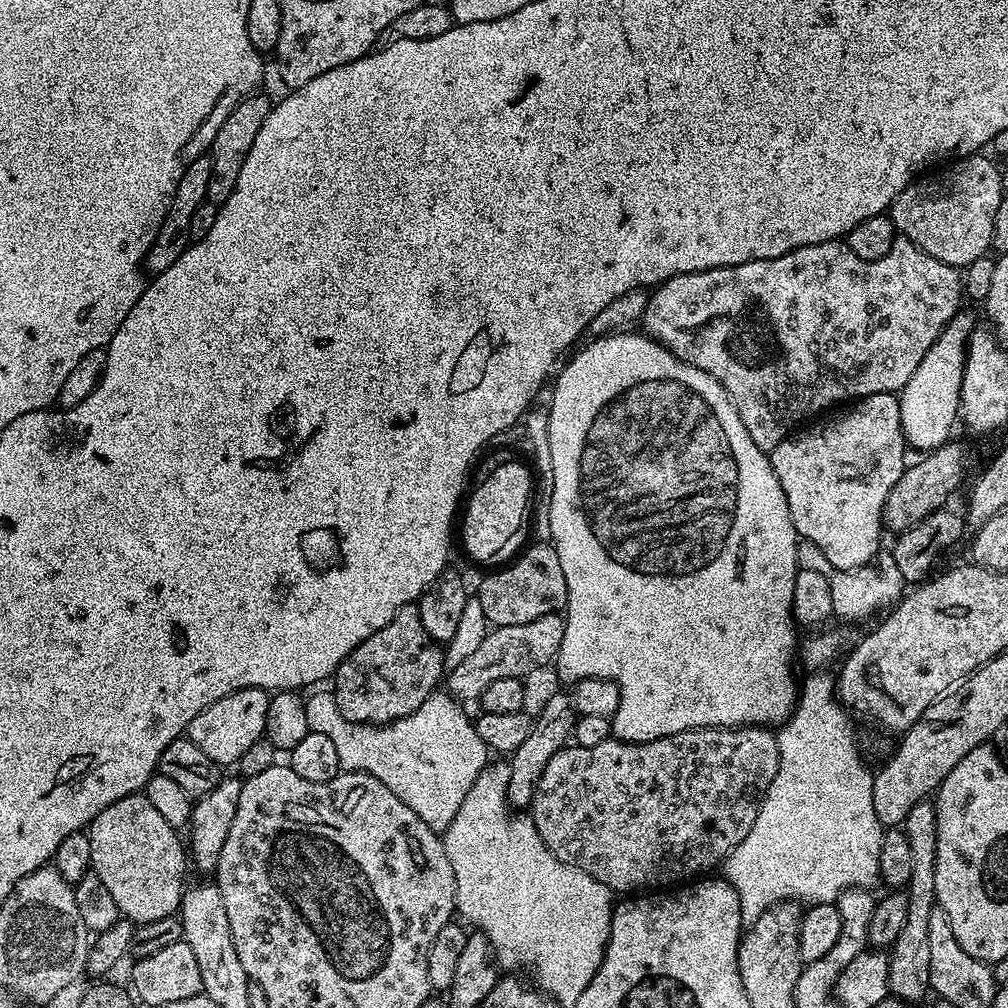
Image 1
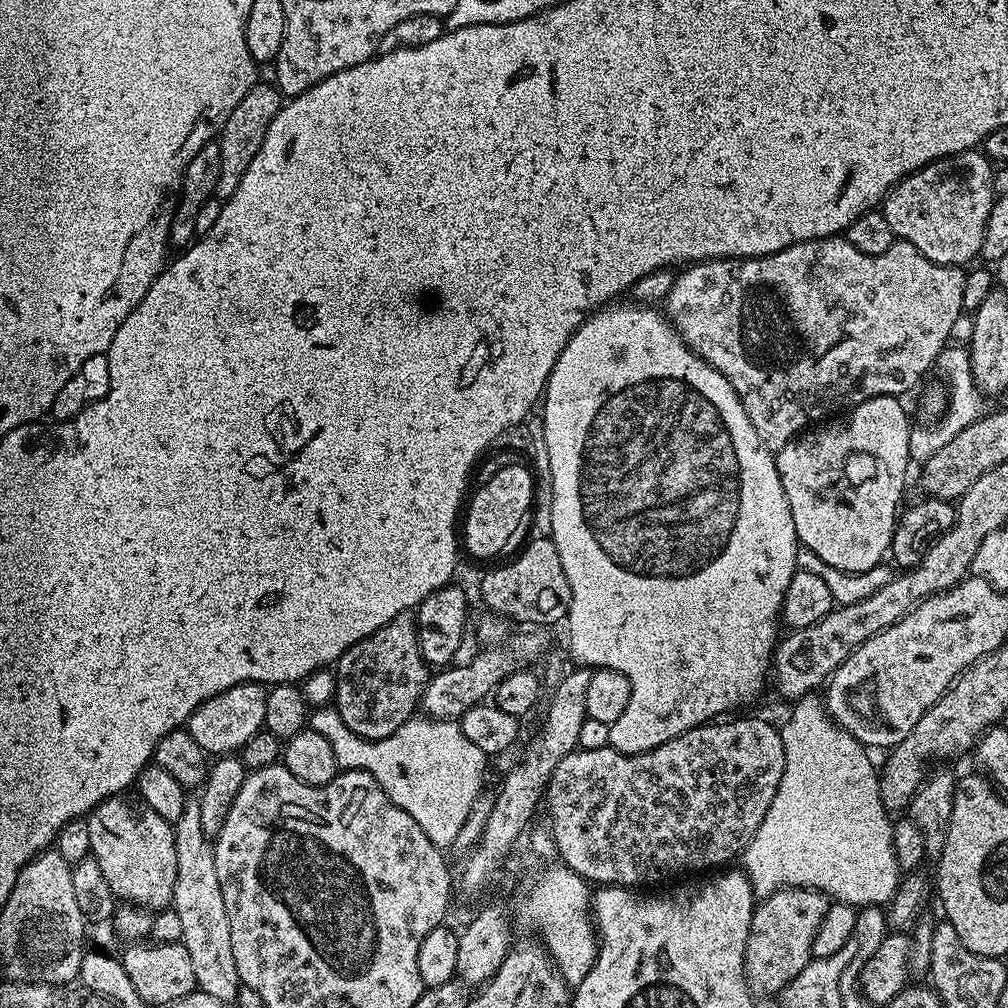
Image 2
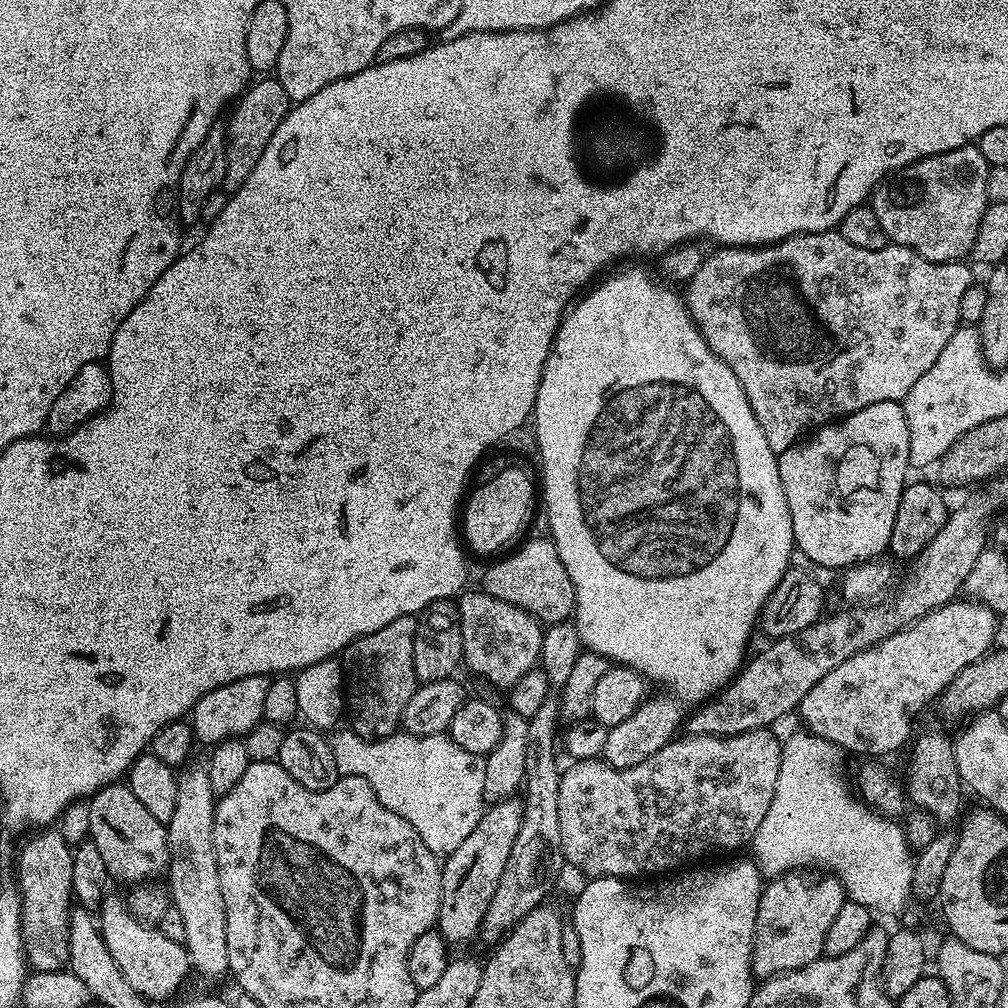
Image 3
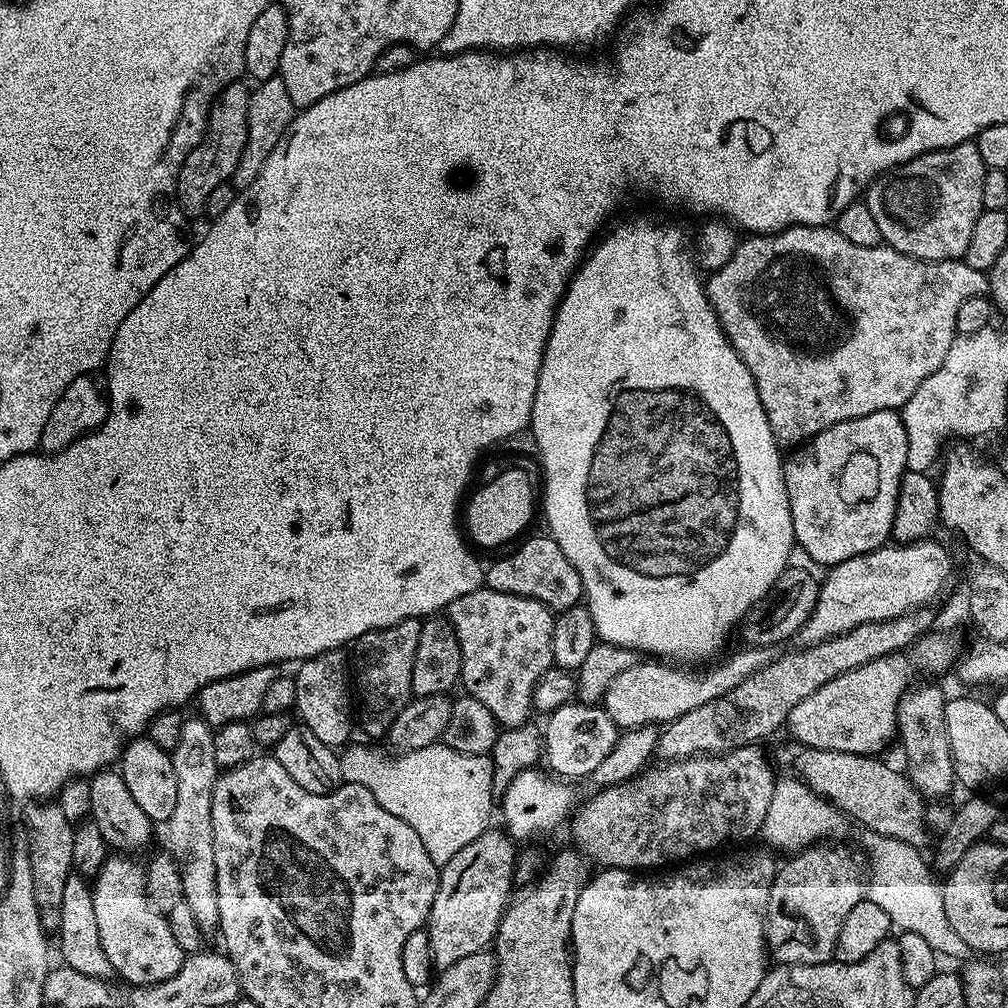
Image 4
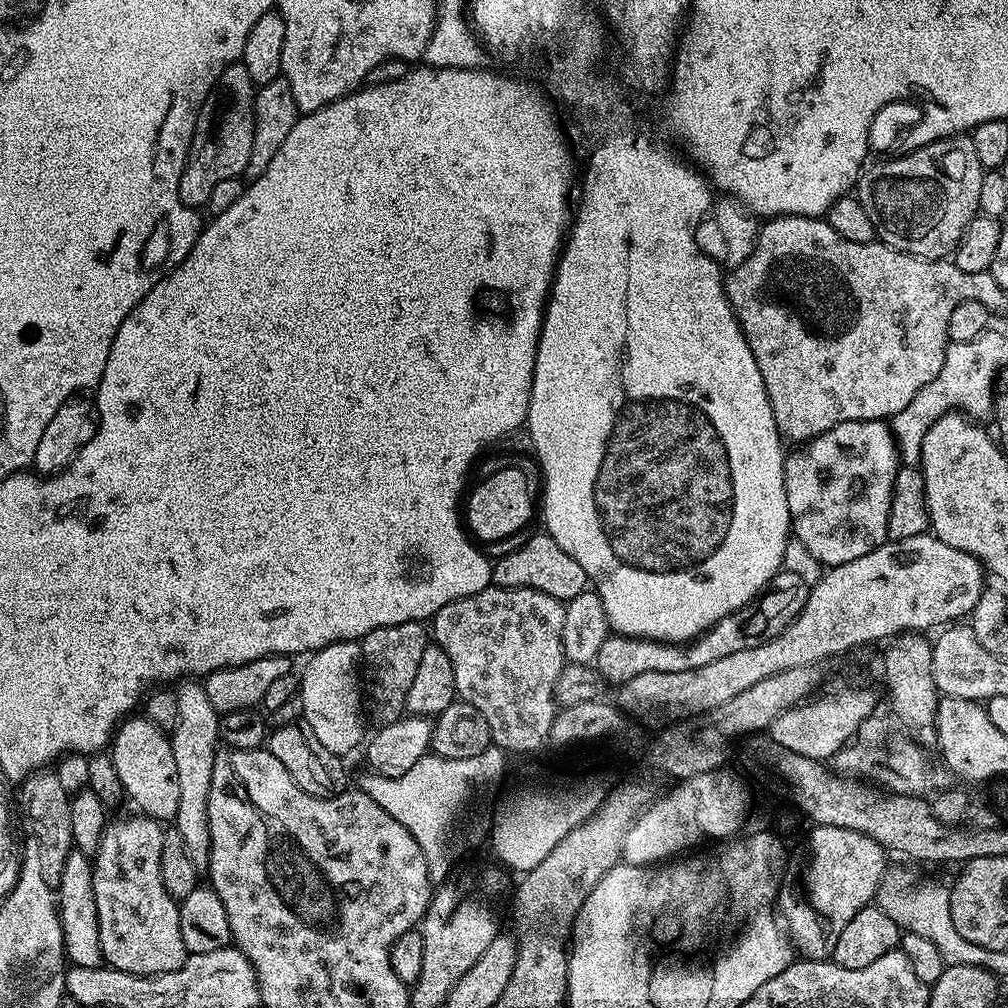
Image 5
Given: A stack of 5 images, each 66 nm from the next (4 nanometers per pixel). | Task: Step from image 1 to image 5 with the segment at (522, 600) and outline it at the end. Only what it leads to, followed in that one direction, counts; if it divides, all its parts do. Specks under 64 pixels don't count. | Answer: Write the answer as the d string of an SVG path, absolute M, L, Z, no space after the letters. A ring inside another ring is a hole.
M547 534L532 536L525 544L517 546L513 552L508 552L492 566L492 584L497 588L533 588L542 590L542 594L550 594L562 601L570 601L582 594L590 584L586 570L554 542Z

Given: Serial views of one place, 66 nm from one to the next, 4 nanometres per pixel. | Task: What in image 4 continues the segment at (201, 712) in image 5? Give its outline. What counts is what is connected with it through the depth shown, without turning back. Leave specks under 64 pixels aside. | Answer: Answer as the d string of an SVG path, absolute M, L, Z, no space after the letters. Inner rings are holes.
M199 714L189 715L182 726L178 746L172 748L174 778L178 795L174 810L166 822L166 850L180 865L184 901L196 916L201 929L219 925L218 890L214 870L214 786L221 774L218 758L214 758L214 729Z

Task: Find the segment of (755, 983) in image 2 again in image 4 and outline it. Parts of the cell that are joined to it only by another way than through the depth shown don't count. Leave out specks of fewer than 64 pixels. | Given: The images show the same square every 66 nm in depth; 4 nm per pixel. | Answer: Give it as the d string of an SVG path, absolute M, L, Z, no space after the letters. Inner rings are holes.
M817 842L807 848L801 848L799 852L789 855L785 864L781 863L776 869L776 876L772 880L772 885L768 891L768 909L764 919L764 943L768 946L769 957L776 964L827 964L835 957L836 943L838 934L842 934L842 922L846 922L846 914L858 906L860 900L866 896L866 864L863 859L860 860L847 848L844 842Z

